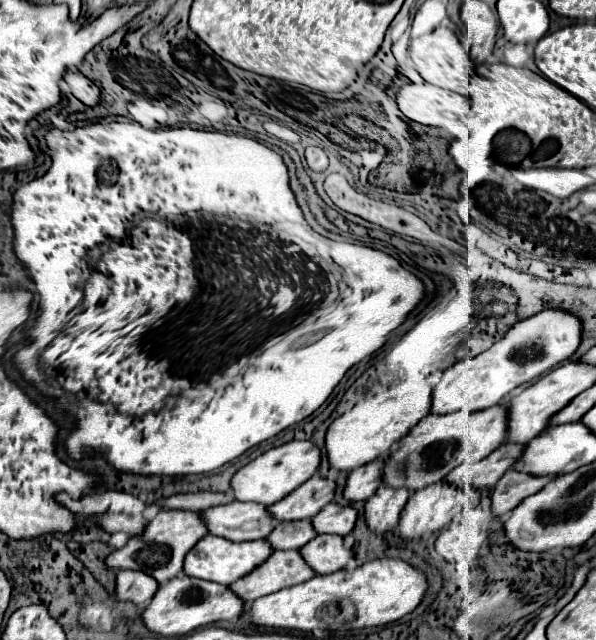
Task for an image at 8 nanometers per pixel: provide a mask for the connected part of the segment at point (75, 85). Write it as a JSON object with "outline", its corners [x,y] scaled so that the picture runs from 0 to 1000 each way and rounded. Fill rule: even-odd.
{"outline":[[[114,108],[114,114],[107,114],[107,127],[114,130],[121,148],[131,152],[141,164],[158,167],[168,158],[168,139],[131,108]]]}

